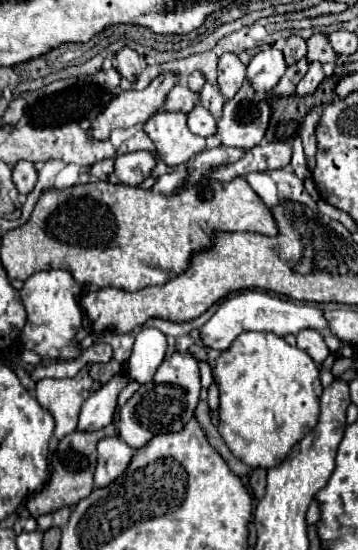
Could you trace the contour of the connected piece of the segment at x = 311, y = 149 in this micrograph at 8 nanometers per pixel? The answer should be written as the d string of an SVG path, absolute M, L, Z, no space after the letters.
M313 109L313 111L305 117L303 127L301 127L301 139L303 139L303 149L305 149L305 155L307 155L309 167L315 167L315 151L317 151L315 129L317 129L317 125L319 125L319 119L321 119L321 115Z

